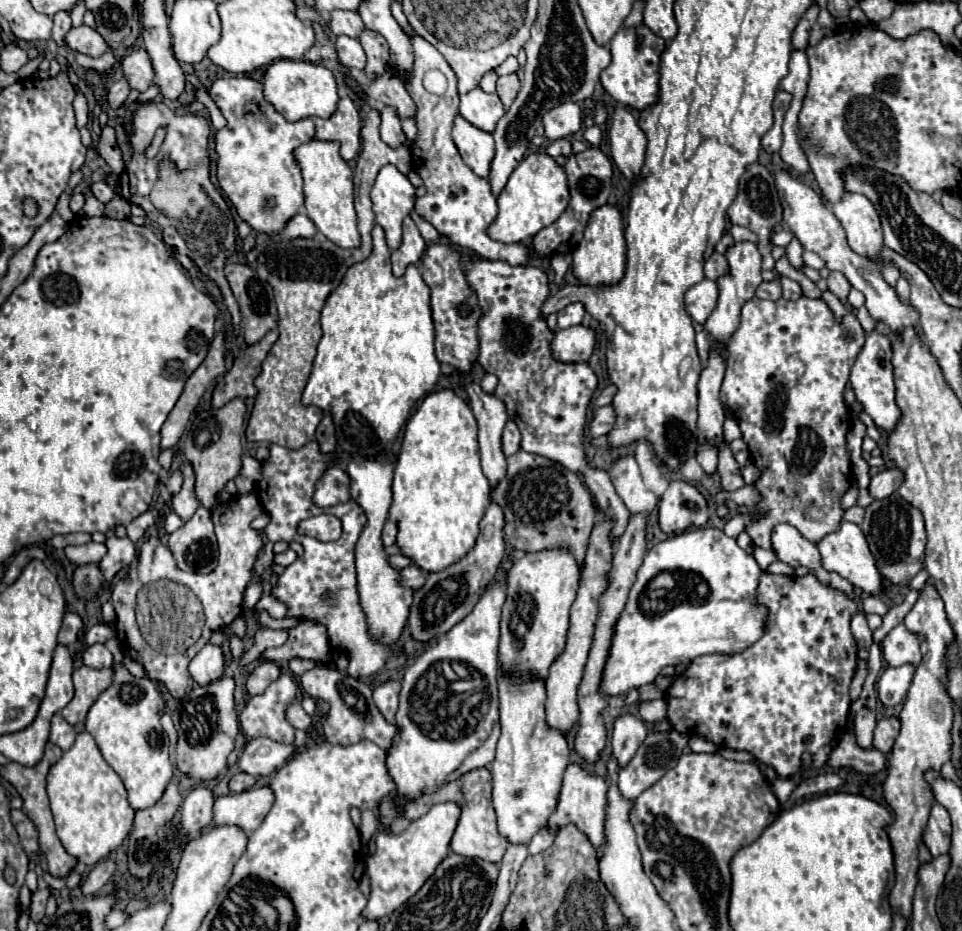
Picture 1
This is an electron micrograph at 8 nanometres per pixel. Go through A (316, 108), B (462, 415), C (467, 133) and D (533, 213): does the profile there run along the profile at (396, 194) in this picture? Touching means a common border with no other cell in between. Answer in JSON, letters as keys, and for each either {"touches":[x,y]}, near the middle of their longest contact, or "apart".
{"A":"apart","B":"apart","C":"apart","D":"apart"}

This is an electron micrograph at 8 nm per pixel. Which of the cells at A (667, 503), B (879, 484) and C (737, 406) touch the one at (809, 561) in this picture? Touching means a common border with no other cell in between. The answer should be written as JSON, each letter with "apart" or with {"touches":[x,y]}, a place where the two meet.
{"A":"apart","B":"apart","C":{"touches":[795,528]}}

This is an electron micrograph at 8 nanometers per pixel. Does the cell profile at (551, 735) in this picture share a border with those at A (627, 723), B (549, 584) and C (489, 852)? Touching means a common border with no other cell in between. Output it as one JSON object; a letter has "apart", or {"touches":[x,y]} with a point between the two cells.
{"A":"apart","B":{"touches":[521,676]},"C":{"touches":[494,808]}}

